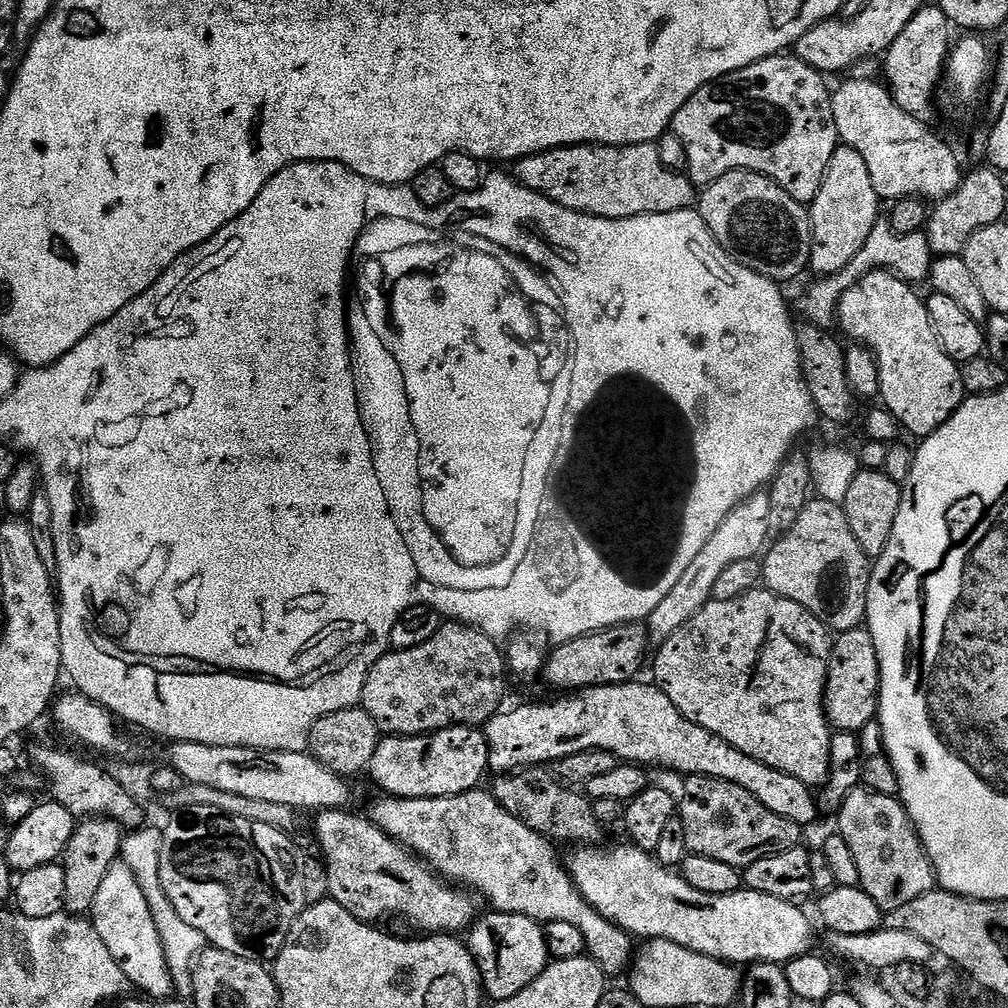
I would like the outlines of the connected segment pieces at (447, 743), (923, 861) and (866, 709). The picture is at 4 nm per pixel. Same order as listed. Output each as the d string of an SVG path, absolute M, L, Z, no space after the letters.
M459 724L453 728L443 728L437 732L427 732L424 736L385 735L374 750L374 758L367 767L372 772L372 780L381 789L381 793L402 798L442 798L457 796L481 787L480 779L488 767L488 739L479 727Z
M861 786L842 802L838 819L838 834L846 846L850 846L854 862L858 862L860 887L884 912L898 910L898 906L906 906L906 902L914 902L914 898L922 898L922 894L937 887L934 866L912 819L897 797L871 792Z
M864 626L839 633L832 645L832 657L828 663L828 677L824 687L824 713L828 716L829 725L841 732L858 734L862 726L866 726L866 722L877 719L879 706L880 663L878 662L878 650L874 646L874 638Z

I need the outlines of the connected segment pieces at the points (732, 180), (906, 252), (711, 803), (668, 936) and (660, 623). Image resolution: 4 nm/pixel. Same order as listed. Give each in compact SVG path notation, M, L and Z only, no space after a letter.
M757 172L722 174L699 193L698 211L722 250L742 268L773 282L785 282L802 275L810 265L812 220L808 208L768 176Z
M881 218L876 221L874 230L870 230L870 238L866 238L866 246L854 254L854 262L846 266L838 274L813 279L813 284L804 292L804 297L800 300L800 312L805 317L807 323L817 326L828 326L836 320L836 307L840 305L842 294L850 290L866 274L871 272L886 271L900 276L909 284L919 285L919 280L927 281L932 274L932 251L927 235L923 231L899 236L890 226L887 219Z
M689 776L683 783L684 797L681 795L678 800L678 819L686 826L686 846L691 855L714 858L743 870L758 862L758 858L801 847L801 825L774 814L774 810L766 810L742 786L709 776Z
M623 843L616 844L613 848L577 847L573 851L577 852L572 857L567 857L566 867L582 898L590 902L590 906L594 906L598 914L617 924L629 936L674 942L686 950L722 960L725 964L733 966L786 966L794 958L807 956L813 951L812 924L801 905L782 902L782 898L770 898L770 894L758 894L747 890L734 894L702 894L702 890L694 890L694 886L690 886L690 882L683 880L673 869L658 863L655 855L644 852L631 843Z
M761 490L740 501L736 509L724 519L722 526L714 530L710 542L702 546L698 558L690 562L682 578L678 578L674 590L670 590L670 594L666 594L662 602L658 602L658 610L654 610L654 614L648 616L646 627L653 645L664 644L677 630L686 626L686 622L690 622L690 618L694 618L694 614L698 614L702 606L708 604L714 594L714 585L721 576L722 570L726 570L726 566L734 562L742 562L746 558L757 558L765 551L770 540L769 522L770 498L767 491Z

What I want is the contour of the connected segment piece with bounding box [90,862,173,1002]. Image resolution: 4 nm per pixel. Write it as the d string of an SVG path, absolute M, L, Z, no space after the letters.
M116 863L106 878L102 878L102 886L94 898L90 919L101 935L102 942L106 942L109 947L110 954L114 954L118 966L122 966L122 974L130 978L137 993L145 992L157 1002L163 1002L173 995L172 972L168 969L170 961L160 941L158 926L154 926L154 918L150 914L146 894L142 894L142 886L138 886L138 878L134 878L124 863Z

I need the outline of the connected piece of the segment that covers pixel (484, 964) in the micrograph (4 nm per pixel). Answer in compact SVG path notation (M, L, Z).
M489 911L488 916L481 915L470 929L466 943L472 949L472 956L480 971L480 983L483 991L492 995L493 1001L514 998L534 978L538 978L550 963L548 943L539 920L531 920L522 914L506 914Z

